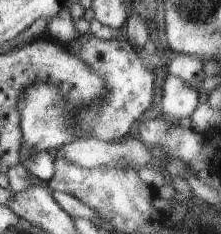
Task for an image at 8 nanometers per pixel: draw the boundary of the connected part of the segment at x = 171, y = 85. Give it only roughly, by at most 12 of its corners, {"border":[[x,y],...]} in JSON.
{"border":[[167,76],[162,117],[175,124],[200,103],[196,88]]}

